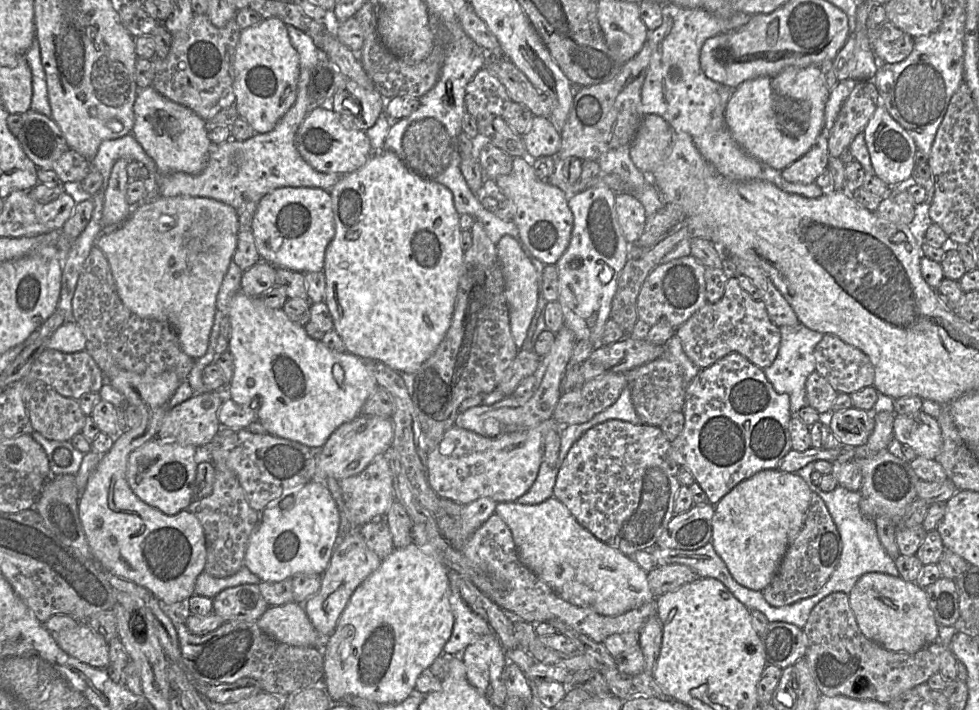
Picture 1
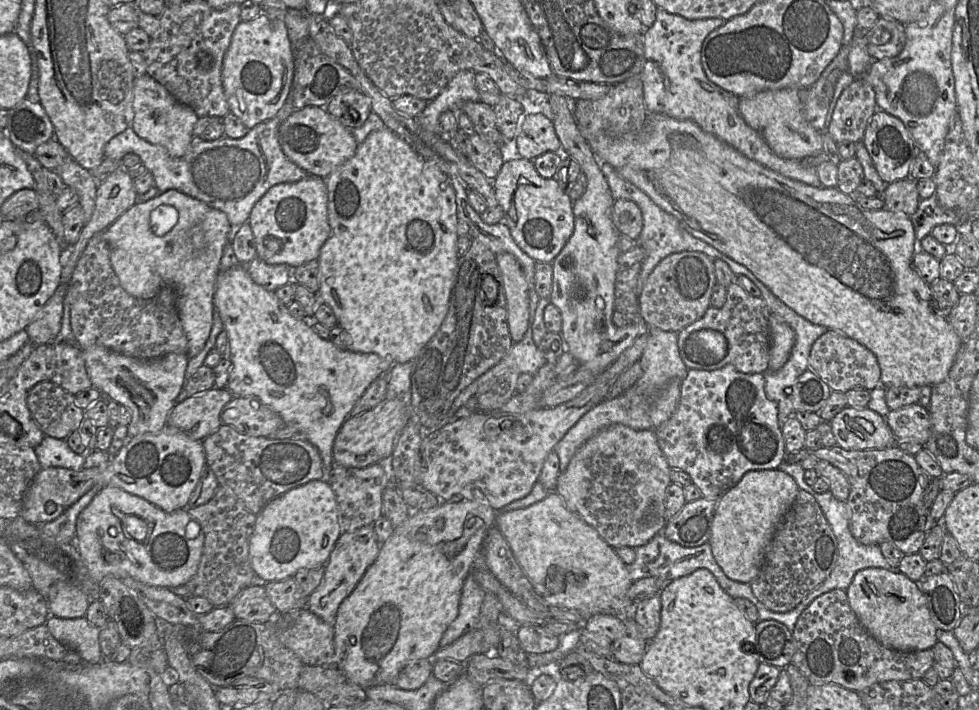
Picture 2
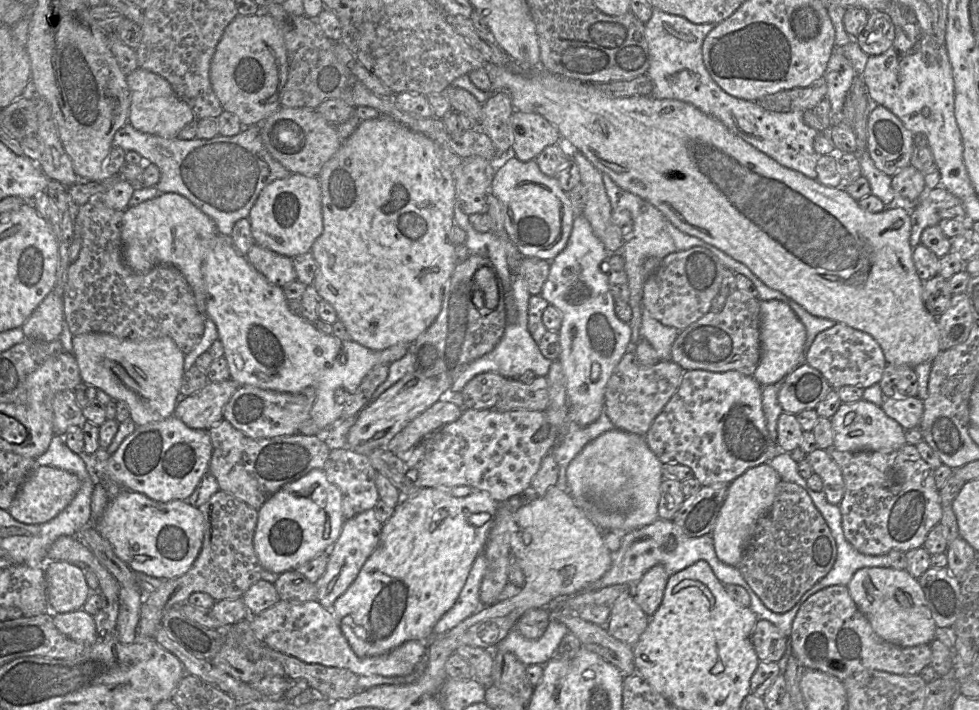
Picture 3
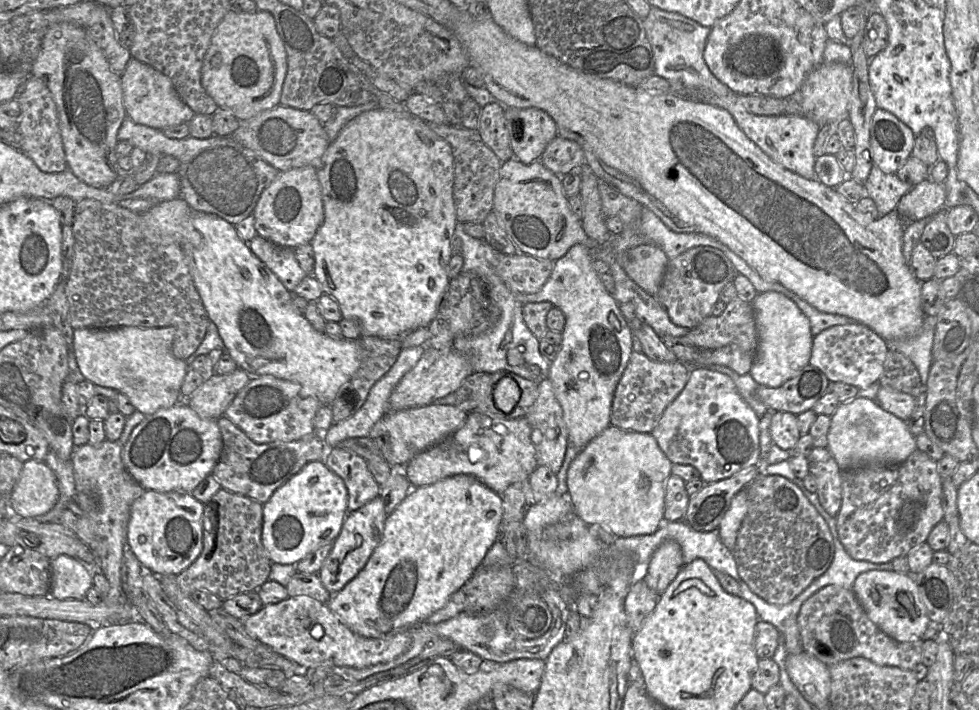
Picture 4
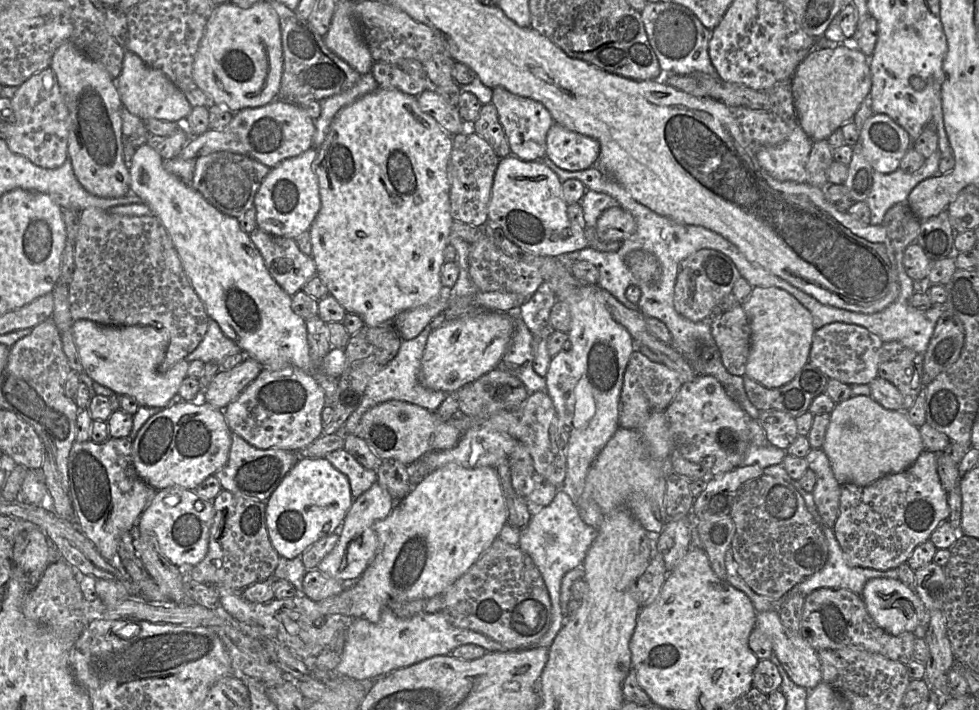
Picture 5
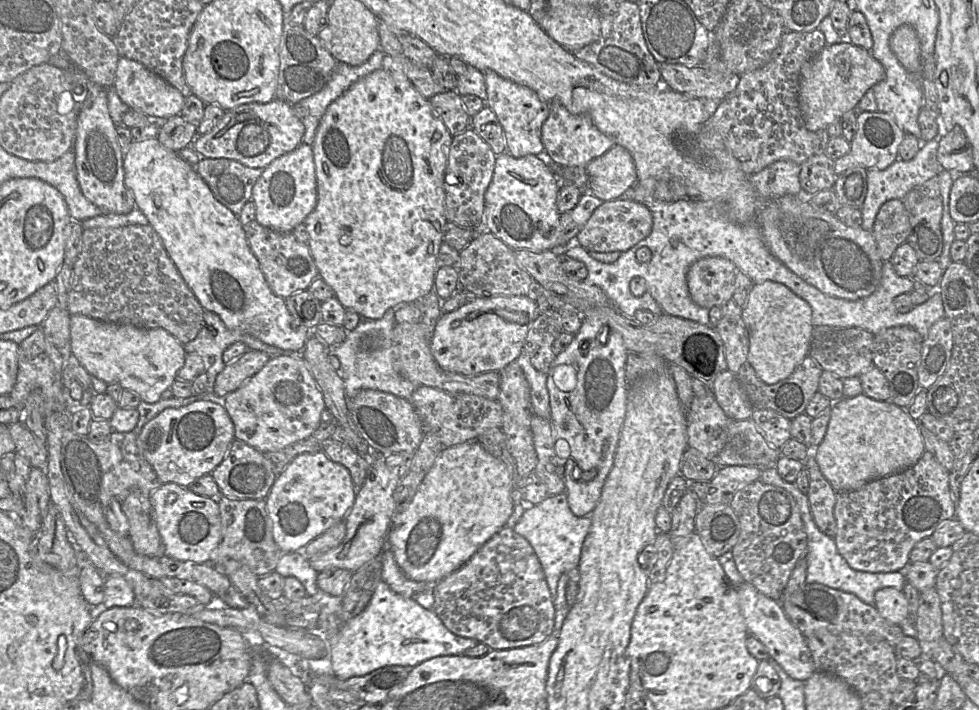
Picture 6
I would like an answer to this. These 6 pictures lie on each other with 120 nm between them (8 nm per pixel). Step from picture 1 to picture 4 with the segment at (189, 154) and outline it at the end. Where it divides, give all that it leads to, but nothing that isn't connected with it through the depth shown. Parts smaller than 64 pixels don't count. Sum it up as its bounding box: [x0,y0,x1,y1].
[120,57,195,130]

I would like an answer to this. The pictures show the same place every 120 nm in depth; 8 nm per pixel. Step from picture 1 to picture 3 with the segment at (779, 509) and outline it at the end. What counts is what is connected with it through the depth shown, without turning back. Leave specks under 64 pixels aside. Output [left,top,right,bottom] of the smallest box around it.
[712,463,781,567]

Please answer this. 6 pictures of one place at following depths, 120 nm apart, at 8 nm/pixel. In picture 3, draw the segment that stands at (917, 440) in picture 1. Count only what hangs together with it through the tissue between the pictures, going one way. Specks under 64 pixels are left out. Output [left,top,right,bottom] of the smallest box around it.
[881,397,924,430]

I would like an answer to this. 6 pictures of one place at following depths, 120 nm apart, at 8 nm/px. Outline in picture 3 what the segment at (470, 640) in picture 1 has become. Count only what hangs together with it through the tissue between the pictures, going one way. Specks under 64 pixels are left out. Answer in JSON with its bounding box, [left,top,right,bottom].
[433,554,486,636]

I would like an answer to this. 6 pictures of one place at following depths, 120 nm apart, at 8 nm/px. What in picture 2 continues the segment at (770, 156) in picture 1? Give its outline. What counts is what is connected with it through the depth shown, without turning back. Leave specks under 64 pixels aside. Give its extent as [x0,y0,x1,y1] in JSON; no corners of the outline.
[738,89,824,160]

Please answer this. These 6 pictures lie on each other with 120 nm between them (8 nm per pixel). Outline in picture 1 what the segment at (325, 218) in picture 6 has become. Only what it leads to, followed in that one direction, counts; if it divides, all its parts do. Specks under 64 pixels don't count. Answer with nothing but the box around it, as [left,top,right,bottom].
[323,148,464,374]

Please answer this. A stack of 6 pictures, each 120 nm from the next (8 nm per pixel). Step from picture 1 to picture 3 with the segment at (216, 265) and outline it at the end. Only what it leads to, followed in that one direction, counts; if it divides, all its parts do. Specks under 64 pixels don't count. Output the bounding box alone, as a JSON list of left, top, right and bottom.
[121,193,218,314]

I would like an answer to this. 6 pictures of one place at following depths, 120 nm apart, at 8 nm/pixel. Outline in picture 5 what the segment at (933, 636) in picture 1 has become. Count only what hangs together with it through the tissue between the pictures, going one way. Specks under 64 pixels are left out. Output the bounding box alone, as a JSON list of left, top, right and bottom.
[861,578,926,636]

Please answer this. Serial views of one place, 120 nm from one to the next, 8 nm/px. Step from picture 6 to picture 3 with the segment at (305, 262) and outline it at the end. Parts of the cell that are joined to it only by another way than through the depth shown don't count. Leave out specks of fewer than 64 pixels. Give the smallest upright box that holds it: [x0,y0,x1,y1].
[246,244,296,287]

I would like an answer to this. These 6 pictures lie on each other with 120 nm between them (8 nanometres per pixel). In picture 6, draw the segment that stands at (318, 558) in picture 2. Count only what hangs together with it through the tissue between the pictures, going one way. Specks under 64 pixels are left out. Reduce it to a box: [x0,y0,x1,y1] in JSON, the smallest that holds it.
[266,450,357,552]

